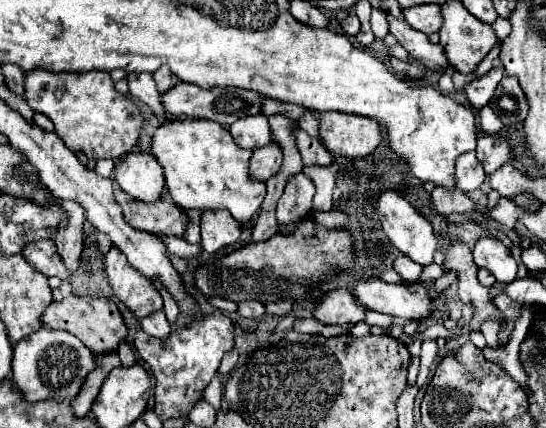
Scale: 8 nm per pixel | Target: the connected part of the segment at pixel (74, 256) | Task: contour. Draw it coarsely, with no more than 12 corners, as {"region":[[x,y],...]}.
{"region":[[60,201],[66,209],[56,231],[56,247],[74,275],[84,247],[84,209]]}

